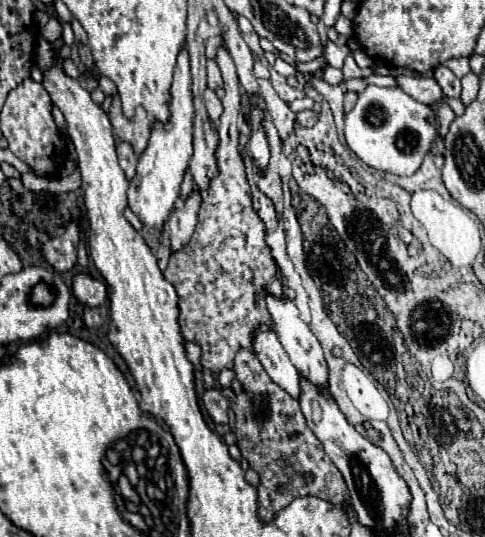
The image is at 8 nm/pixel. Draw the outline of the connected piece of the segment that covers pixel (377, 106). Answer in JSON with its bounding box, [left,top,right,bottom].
[345,86,437,176]

